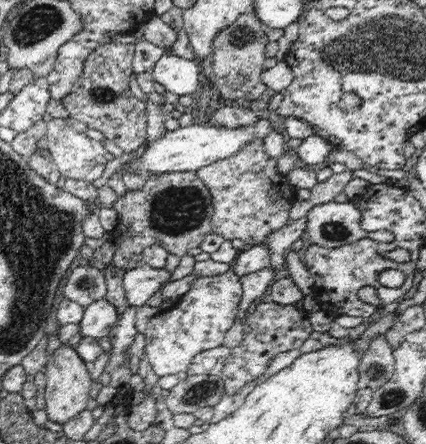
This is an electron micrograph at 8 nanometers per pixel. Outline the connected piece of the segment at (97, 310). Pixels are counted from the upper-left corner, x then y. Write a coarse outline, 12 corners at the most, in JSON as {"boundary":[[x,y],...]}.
{"boundary":[[105,298],[85,307],[78,332],[104,338],[114,326],[116,307]]}

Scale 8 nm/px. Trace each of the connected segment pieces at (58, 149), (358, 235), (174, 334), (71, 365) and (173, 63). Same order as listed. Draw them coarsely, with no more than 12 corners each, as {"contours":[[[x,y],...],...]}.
{"contours":[[[47,123],[46,148],[67,179],[98,180],[102,141]],[[352,199],[314,206],[307,244],[344,246],[368,236]],[[231,270],[197,278],[147,324],[154,374],[223,345],[242,300]],[[66,344],[45,364],[45,411],[63,425],[90,400],[90,374]],[[168,51],[152,73],[166,91],[198,88],[201,68]]]}

